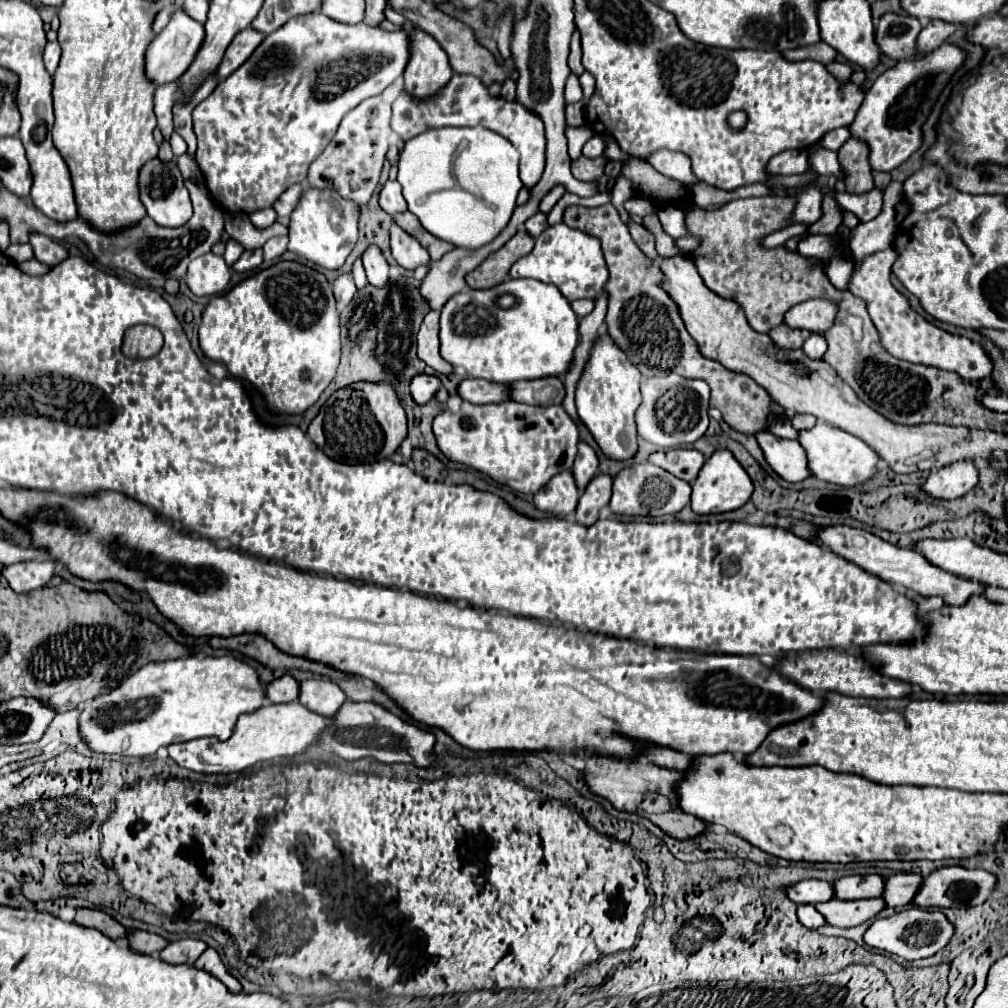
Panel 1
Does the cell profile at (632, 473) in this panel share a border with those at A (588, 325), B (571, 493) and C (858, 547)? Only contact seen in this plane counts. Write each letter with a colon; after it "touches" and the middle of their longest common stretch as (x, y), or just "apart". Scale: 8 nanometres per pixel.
A: apart
B: apart
C: apart

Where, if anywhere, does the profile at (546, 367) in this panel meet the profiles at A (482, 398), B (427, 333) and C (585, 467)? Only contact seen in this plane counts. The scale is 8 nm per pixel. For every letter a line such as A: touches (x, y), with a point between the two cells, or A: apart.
A: touches (486, 380)
B: touches (439, 345)
C: apart

